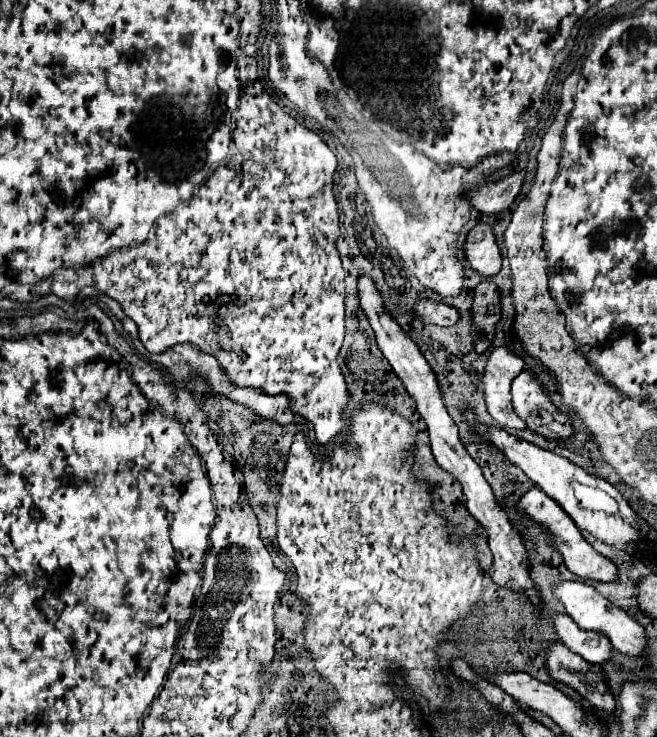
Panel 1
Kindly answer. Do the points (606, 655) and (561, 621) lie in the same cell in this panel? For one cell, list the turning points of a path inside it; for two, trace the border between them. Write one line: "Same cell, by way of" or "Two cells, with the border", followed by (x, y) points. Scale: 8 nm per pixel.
Same cell, by way of (577, 646)

